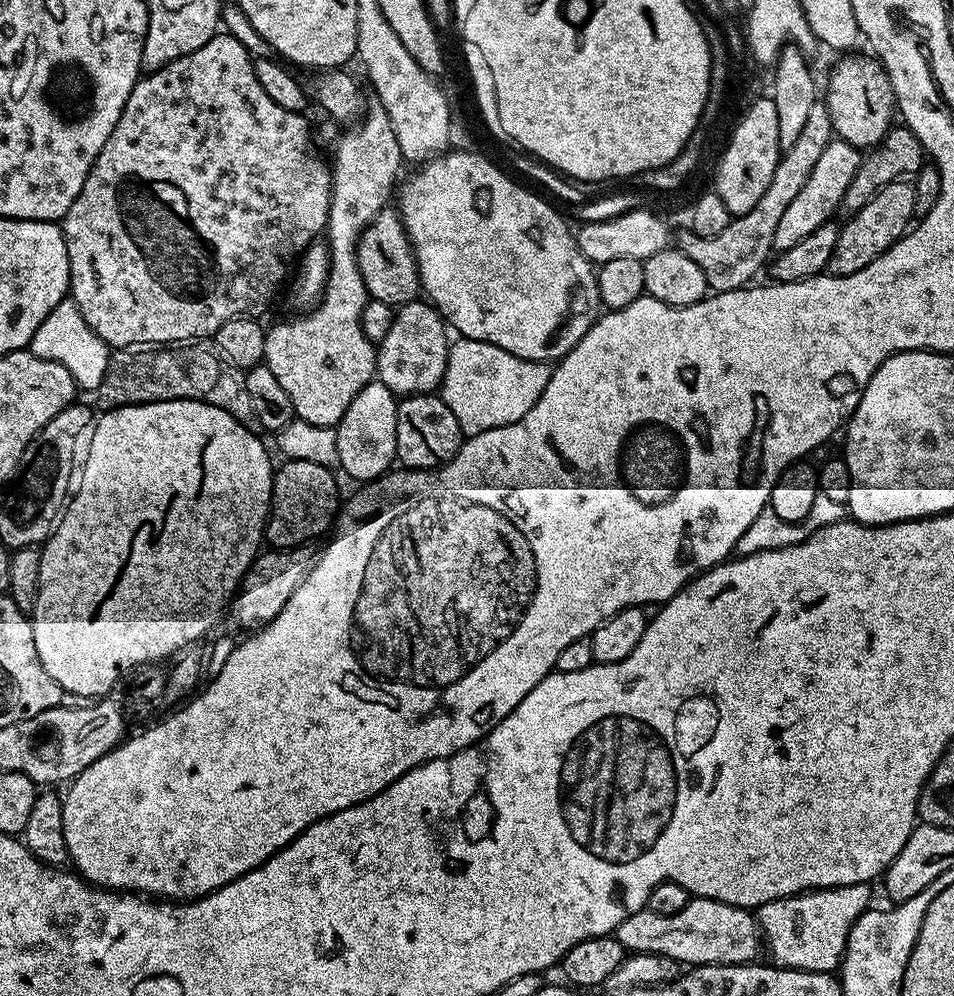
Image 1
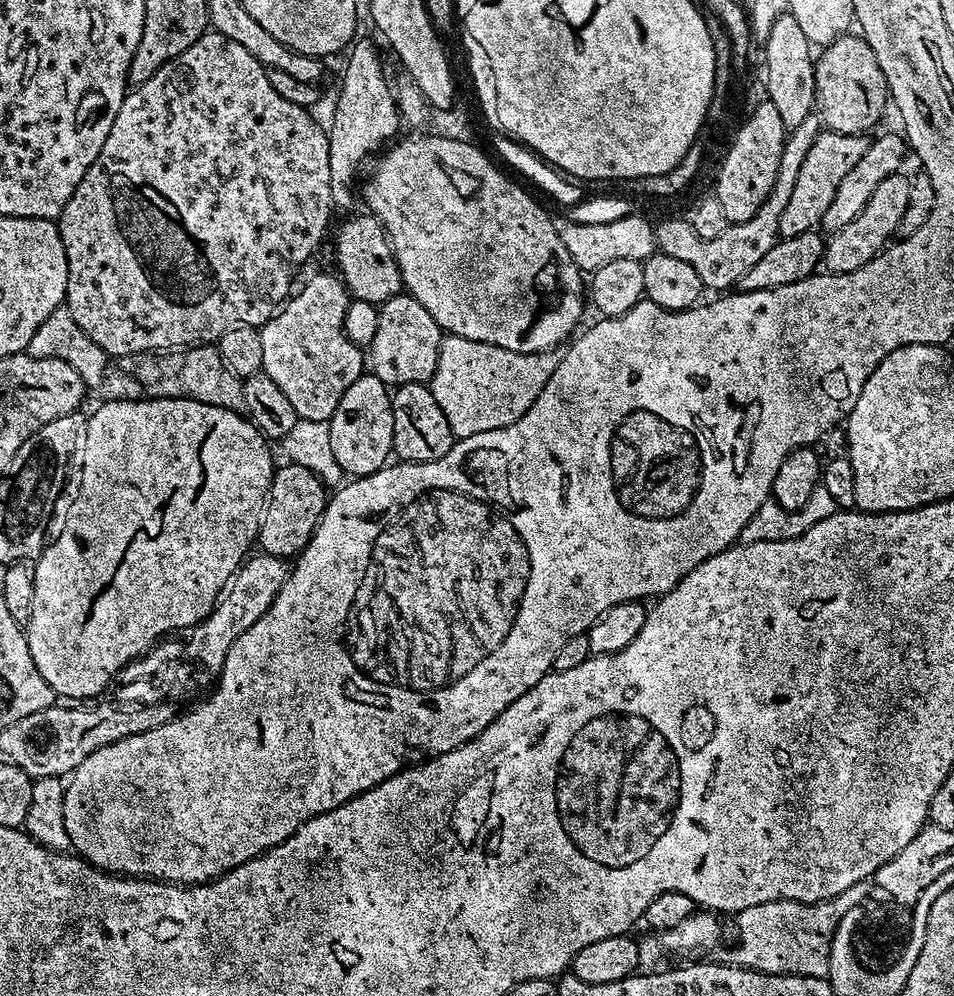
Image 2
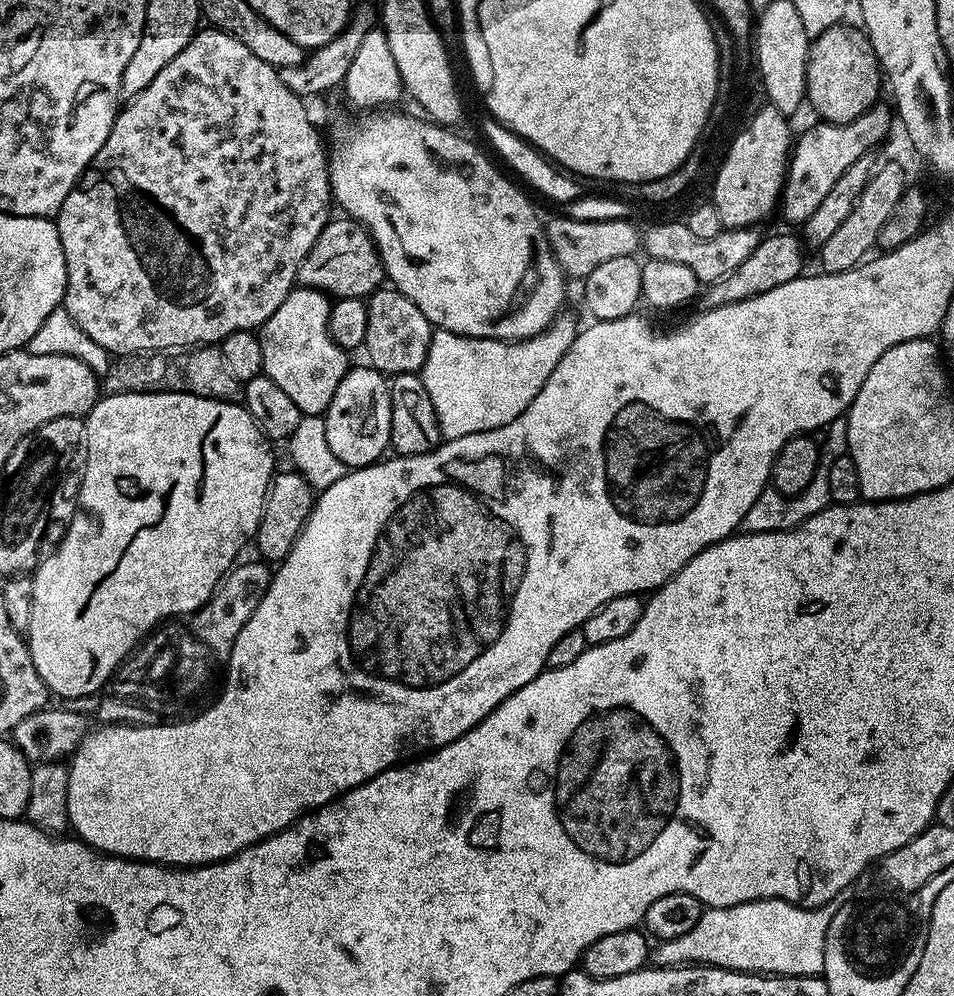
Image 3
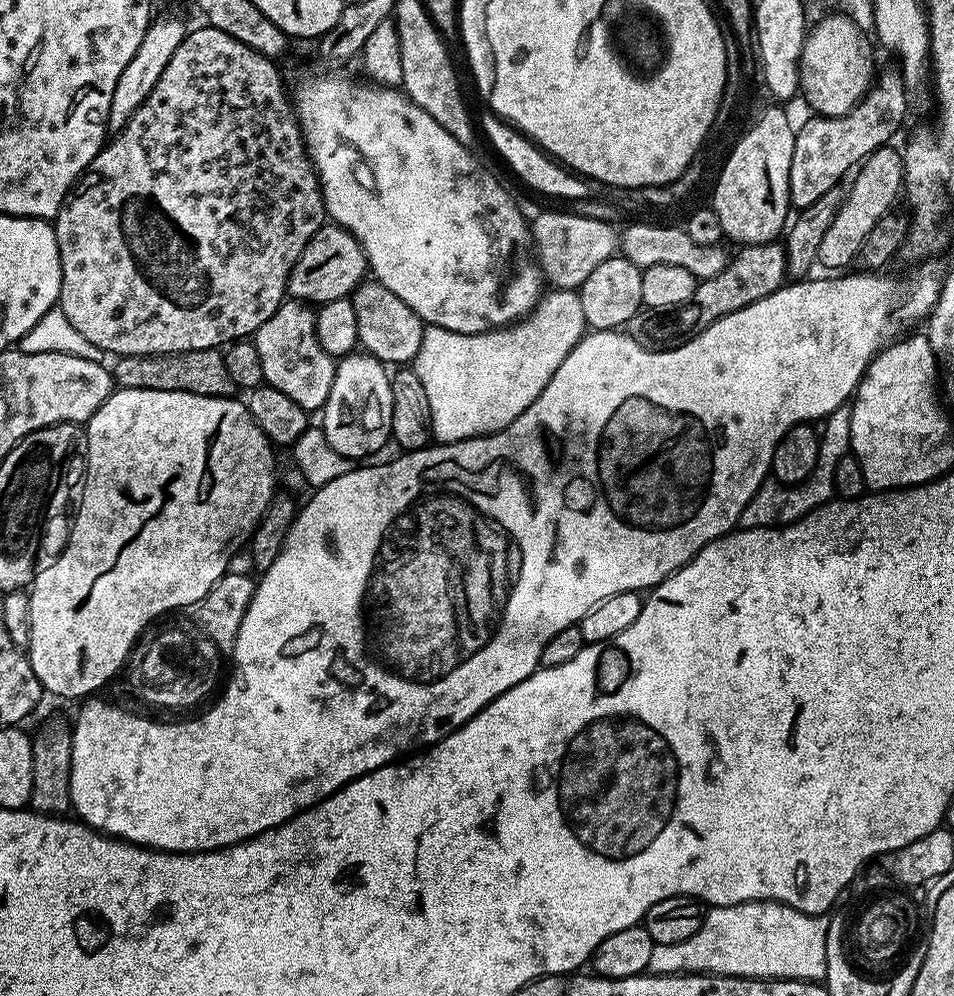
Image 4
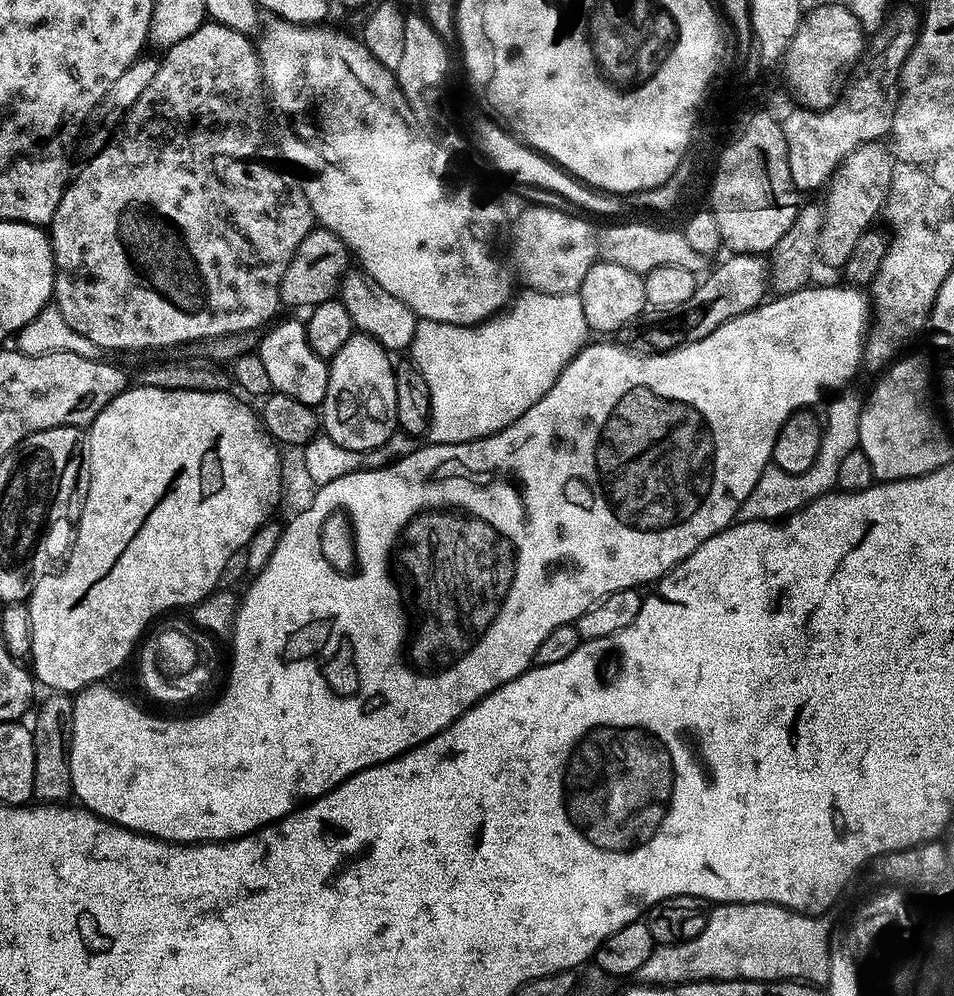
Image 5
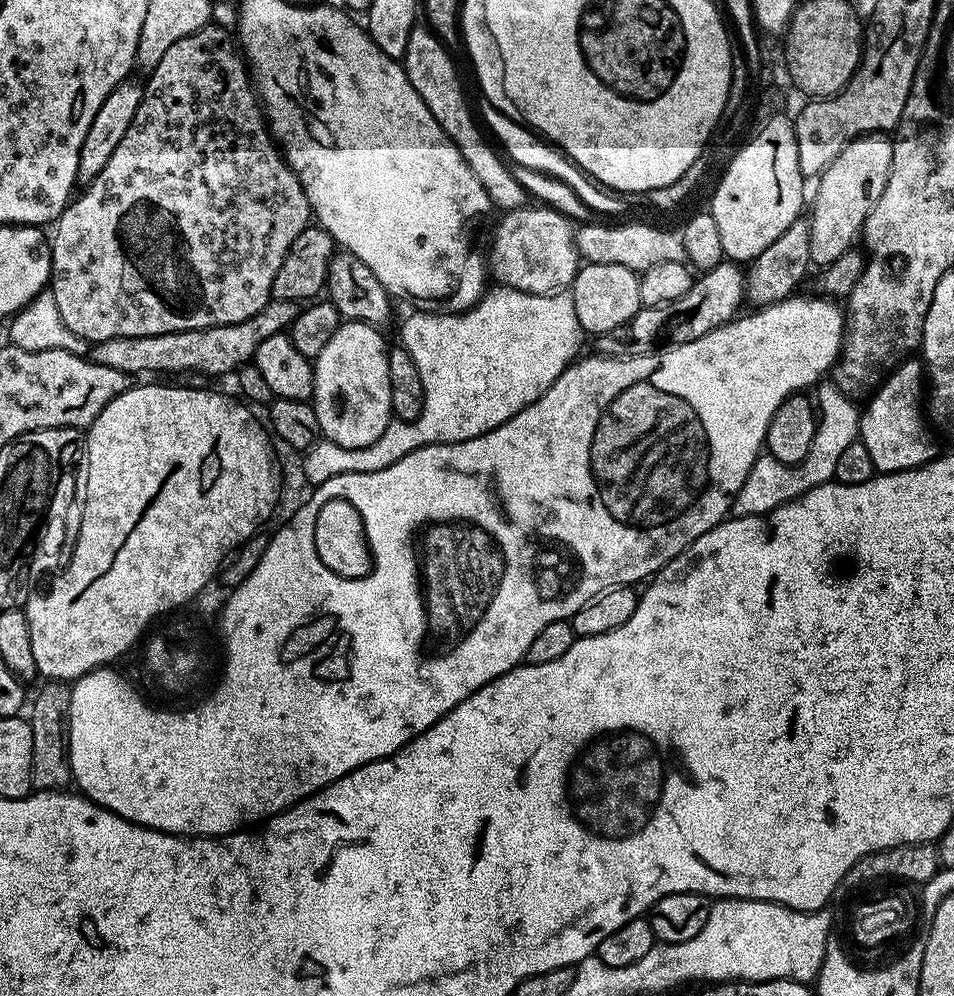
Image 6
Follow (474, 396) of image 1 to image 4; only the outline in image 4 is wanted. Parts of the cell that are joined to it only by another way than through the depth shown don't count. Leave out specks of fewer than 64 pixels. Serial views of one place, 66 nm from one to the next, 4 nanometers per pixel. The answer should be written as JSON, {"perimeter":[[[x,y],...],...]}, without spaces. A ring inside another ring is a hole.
{"perimeter":[[[552,290],[552,293],[541,295],[536,307],[524,317],[502,328],[493,328],[491,332],[479,332],[478,334],[458,334],[454,330],[445,328],[425,327],[422,334],[422,346],[418,350],[414,361],[414,371],[418,378],[422,378],[422,386],[426,386],[426,398],[430,402],[430,418],[432,419],[432,440],[438,444],[453,444],[459,440],[473,440],[476,436],[488,436],[492,432],[500,432],[510,426],[527,408],[546,390],[550,378],[554,378],[554,370],[566,362],[566,354],[574,350],[574,346],[586,335],[586,325],[582,314],[582,302],[580,293],[576,290]]]}

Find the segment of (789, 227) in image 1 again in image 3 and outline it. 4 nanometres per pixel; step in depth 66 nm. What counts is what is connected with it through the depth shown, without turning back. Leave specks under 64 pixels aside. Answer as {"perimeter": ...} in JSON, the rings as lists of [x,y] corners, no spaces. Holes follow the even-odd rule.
{"perimeter":[[[877,102],[872,105],[869,112],[854,118],[854,122],[845,124],[816,122],[813,128],[806,129],[797,140],[795,137],[786,169],[784,190],[780,194],[779,215],[784,215],[796,226],[803,226],[810,218],[810,214],[818,210],[826,194],[830,194],[834,182],[842,178],[843,172],[854,166],[858,158],[869,155],[875,144],[880,144],[887,138],[888,131],[892,128],[892,120],[894,124],[893,109],[889,105],[888,108],[884,102]]]}

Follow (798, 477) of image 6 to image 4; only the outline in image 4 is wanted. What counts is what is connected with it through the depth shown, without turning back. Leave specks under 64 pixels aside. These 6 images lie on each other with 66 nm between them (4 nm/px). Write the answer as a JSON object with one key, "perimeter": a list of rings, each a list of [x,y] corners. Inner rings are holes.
{"perimeter":[[[845,406],[834,410],[823,421],[822,431],[819,433],[820,449],[818,462],[811,474],[800,484],[781,484],[775,478],[764,481],[764,485],[746,502],[746,510],[740,515],[740,528],[779,528],[785,524],[792,524],[801,520],[815,510],[828,503],[834,496],[834,466],[844,456],[849,455],[851,446],[851,407]]]}

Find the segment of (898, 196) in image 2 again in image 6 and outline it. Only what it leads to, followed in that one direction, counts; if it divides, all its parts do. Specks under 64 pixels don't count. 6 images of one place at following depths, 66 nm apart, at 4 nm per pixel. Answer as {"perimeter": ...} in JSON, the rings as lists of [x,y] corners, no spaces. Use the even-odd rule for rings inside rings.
{"perimeter":[[[884,134],[860,136],[850,143],[830,162],[825,172],[820,173],[816,188],[816,205],[810,215],[810,258],[812,264],[827,266],[857,243],[864,231],[864,223],[874,210],[886,182],[890,178],[890,166],[894,158],[893,141]]]}

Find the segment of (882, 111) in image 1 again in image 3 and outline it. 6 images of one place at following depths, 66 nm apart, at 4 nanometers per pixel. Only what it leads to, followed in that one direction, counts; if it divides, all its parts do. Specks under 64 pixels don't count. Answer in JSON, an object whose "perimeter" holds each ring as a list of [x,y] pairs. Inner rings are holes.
{"perimeter":[[[848,22],[834,24],[818,34],[808,49],[806,66],[806,100],[817,112],[821,121],[829,124],[854,122],[862,113],[869,112],[881,99],[882,69],[880,59],[867,35],[859,27],[851,28]]]}

